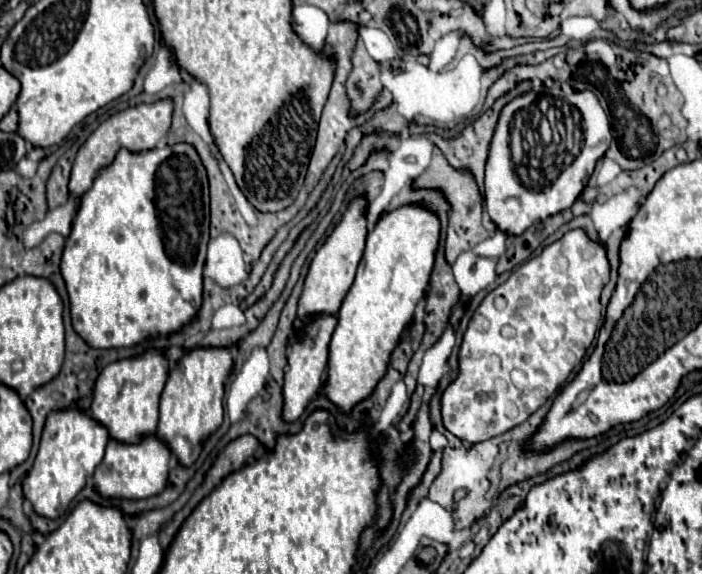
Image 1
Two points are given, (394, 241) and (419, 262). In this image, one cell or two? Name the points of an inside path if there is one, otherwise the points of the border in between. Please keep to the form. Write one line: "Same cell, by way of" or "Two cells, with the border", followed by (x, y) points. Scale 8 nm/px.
Same cell, by way of (408, 249)

